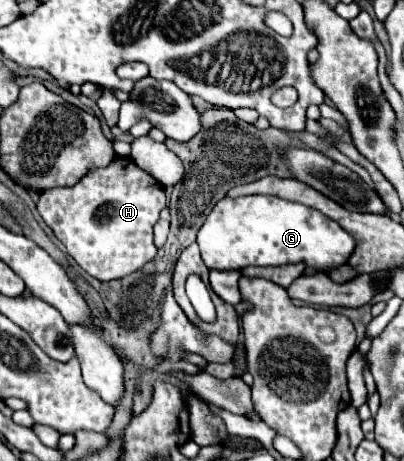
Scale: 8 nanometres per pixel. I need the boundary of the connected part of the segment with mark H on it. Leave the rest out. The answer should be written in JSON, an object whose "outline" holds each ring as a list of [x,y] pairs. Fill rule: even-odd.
{"outline":[[[116,156],[108,166],[92,168],[84,178],[68,188],[52,188],[40,194],[36,208],[44,222],[52,228],[56,238],[66,246],[68,254],[94,278],[106,282],[124,278],[142,266],[146,266],[156,256],[156,246],[152,240],[152,228],[160,216],[160,210],[166,208],[166,194],[162,184],[154,176],[140,168],[132,158]]]}

